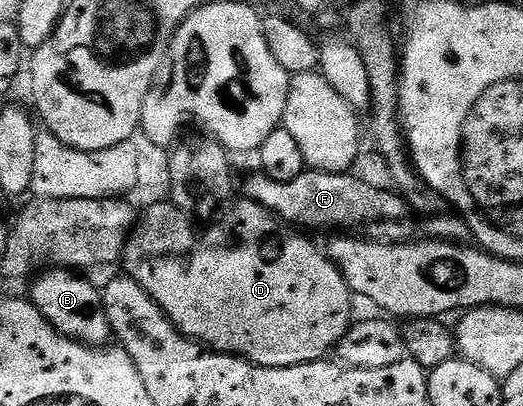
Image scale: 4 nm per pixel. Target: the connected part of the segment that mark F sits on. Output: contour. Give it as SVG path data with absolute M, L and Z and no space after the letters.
M307 168L305 173L296 175L296 179L280 183L267 173L255 171L246 181L245 196L270 210L279 221L306 231L353 231L376 241L391 243L411 240L415 236L416 217L405 199L389 188L377 189L354 176L350 173L325 173Z

